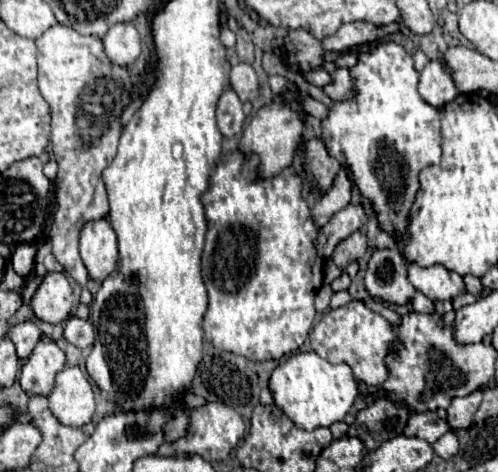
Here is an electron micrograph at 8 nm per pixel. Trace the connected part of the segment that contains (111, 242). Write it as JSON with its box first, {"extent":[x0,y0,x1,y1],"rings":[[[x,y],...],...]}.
{"extent":[80,218,118,282],"rings":[[[106,218],[88,222],[80,234],[80,256],[90,274],[90,280],[104,282],[116,270],[118,246],[116,234]]]}

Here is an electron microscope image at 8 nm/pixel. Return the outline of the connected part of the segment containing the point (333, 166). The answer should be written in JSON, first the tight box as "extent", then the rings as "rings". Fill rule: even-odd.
{"extent":[306,140,340,192],"rings":[[[310,140],[306,144],[306,162],[318,180],[318,188],[324,192],[330,190],[334,176],[340,170],[340,162],[326,152],[326,148],[320,140]]]}

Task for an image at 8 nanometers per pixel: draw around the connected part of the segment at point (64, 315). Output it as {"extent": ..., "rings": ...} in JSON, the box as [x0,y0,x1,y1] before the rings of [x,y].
{"extent":[30,272,74,324],"rings":[[[54,272],[42,278],[38,290],[32,296],[30,308],[38,320],[48,324],[58,324],[68,320],[72,304],[74,296],[66,276]]]}

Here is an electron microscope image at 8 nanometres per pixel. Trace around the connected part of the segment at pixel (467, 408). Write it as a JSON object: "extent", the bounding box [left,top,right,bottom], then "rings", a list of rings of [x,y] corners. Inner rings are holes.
{"extent":[448,392,482,432],"rings":[[[474,392],[472,396],[466,398],[456,398],[452,400],[448,408],[448,426],[452,432],[456,430],[468,430],[474,424],[474,414],[482,402],[482,392]]]}

